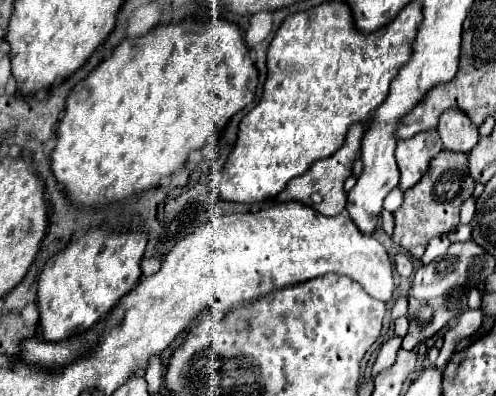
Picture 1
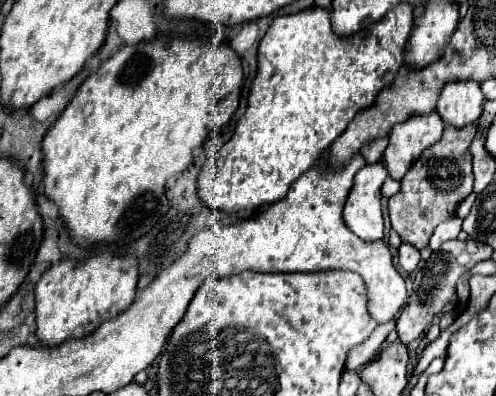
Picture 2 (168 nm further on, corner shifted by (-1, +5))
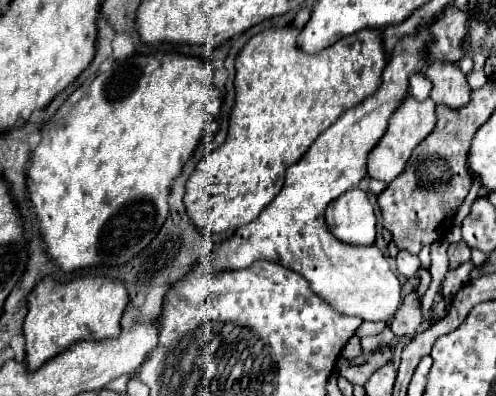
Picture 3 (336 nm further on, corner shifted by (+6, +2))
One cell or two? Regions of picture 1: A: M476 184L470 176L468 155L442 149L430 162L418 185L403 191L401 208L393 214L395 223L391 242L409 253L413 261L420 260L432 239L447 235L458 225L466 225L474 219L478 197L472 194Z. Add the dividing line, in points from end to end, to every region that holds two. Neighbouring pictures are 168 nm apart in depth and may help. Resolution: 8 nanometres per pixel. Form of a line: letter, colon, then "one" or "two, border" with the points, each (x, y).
A: two, border (472, 196), (468, 197), (459, 207), (458, 213), (461, 223)

